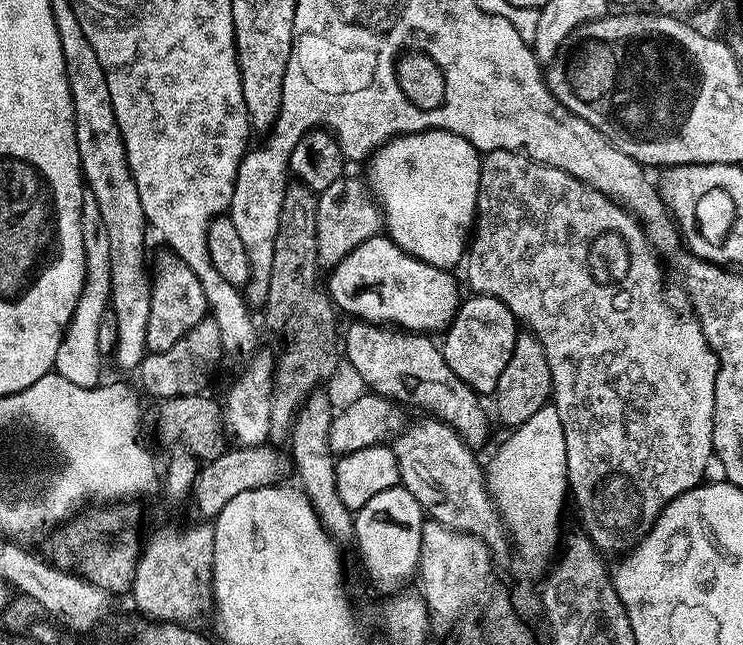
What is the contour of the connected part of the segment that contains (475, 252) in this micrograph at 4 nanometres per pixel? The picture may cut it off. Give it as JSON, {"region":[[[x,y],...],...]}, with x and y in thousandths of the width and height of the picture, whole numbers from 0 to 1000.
{"region":[[[670,229],[653,237],[646,251],[646,293],[641,321],[638,364],[633,372],[624,403],[627,428],[634,451],[641,456],[668,459],[682,471],[696,498],[705,496],[712,510],[720,515],[735,543],[735,555],[743,581],[743,612],[756,660],[762,673],[762,704],[764,705],[764,753],[769,774],[775,774],[775,794],[786,811],[790,826],[803,851],[824,850],[829,837],[812,831],[808,825],[851,825],[861,811],[876,809],[887,800],[891,789],[906,771],[935,757],[949,743],[950,710],[961,705],[958,674],[961,673],[961,605],[969,560],[958,544],[948,516],[933,513],[931,533],[921,522],[918,510],[910,504],[910,490],[894,467],[894,422],[888,417],[890,398],[880,394],[871,360],[856,336],[830,312],[794,288],[786,279],[766,270],[754,259],[740,257],[713,247],[705,237]]]}

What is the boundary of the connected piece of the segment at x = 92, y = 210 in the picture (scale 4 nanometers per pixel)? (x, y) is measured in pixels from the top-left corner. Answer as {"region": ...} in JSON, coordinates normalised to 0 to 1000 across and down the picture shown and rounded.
{"region":[[[121,301],[114,302],[113,318],[108,327],[110,344],[110,375],[113,377],[113,442],[110,456],[102,470],[97,498],[86,515],[86,529],[78,536],[73,574],[92,592],[102,598],[127,602],[136,594],[135,552],[137,541],[132,536],[132,499],[137,487],[147,482],[151,462],[148,437],[148,369],[143,369],[143,350],[135,336],[132,313]]]}

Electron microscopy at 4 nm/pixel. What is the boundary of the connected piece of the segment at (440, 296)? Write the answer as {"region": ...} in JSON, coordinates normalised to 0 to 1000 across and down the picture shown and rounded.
{"region":[[[521,364],[501,366],[476,381],[439,428],[439,451],[459,485],[518,499],[556,515],[587,518],[602,510],[622,470],[610,423],[542,391]]]}

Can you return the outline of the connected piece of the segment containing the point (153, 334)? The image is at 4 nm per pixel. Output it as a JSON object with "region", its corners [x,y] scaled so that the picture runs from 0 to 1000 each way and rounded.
{"region":[[[221,388],[221,392],[211,400],[202,439],[205,460],[202,499],[197,499],[197,535],[206,546],[223,544],[234,536],[256,507],[261,507],[281,485],[281,474],[266,425],[261,425],[261,419],[230,388]]]}

